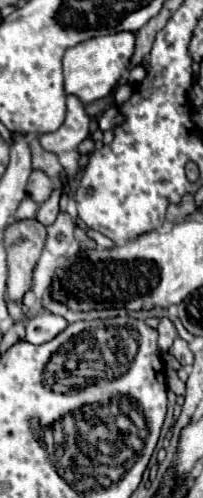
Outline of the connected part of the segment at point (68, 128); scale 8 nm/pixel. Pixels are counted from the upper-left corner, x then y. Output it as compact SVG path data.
M69 96L67 98L65 122L55 132L39 136L39 142L45 150L59 156L63 152L77 150L77 146L87 136L89 136L89 116L87 116L83 104L75 96Z

